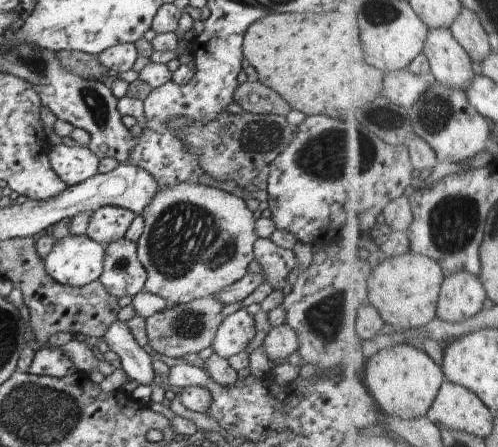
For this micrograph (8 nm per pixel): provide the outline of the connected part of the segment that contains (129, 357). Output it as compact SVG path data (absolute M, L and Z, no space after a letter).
M114 322L102 339L108 343L110 350L120 357L123 370L132 379L133 385L154 383L152 361L155 356L138 345L125 322Z

